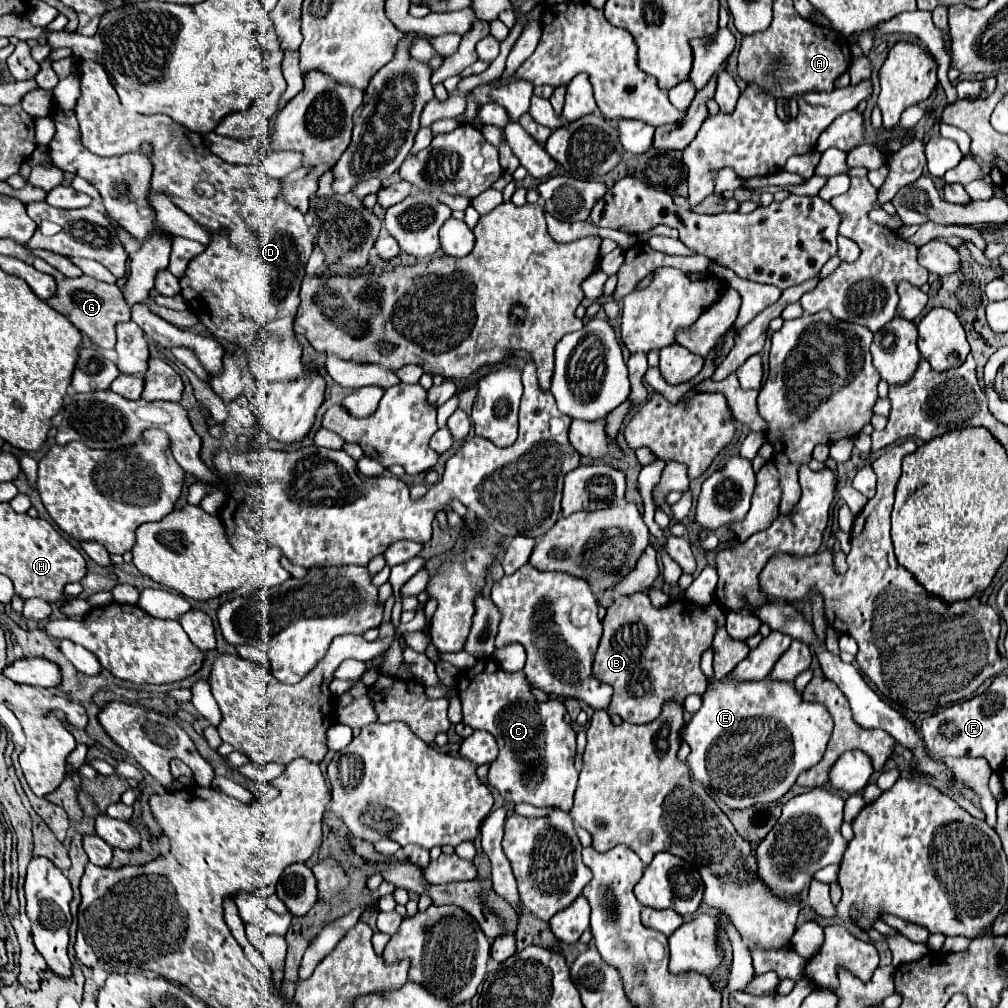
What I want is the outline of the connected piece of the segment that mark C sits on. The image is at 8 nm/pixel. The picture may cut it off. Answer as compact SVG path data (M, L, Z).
M478 658L476 664L460 674L460 700L462 700L462 722L490 732L498 742L498 756L490 762L488 784L494 786L502 798L510 804L532 804L546 806L546 792L572 792L566 784L576 784L578 772L574 770L574 750L576 750L576 732L572 726L564 722L566 706L560 700L548 698L546 702L538 702L532 694L532 684L528 682L524 670L506 672L498 668L492 658Z

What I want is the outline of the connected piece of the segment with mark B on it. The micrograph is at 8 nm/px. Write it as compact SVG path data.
M642 592L616 596L606 608L604 634L592 666L594 676L614 688L606 712L618 714L630 724L644 724L660 714L662 704L670 696L682 704L688 695L704 694L708 680L700 670L700 656L712 644L714 630L718 624L724 624L724 618L726 610L720 610L716 602L698 606L690 600L676 600L654 608Z

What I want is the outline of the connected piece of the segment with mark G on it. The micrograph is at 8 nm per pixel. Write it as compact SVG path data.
M36 258L32 266L40 272L44 272L44 274L54 276L54 280L58 284L58 292L56 292L54 298L48 300L48 306L54 308L56 312L64 314L98 348L114 348L114 344L116 344L116 332L114 332L116 324L130 320L130 306L124 302L122 290L116 284L106 284L106 282L100 282L96 278L90 278L90 276L66 278L56 268L52 268L50 264L46 264L40 258Z

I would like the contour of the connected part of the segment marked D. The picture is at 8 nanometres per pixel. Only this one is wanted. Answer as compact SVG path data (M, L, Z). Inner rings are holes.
M80 62L80 90L82 94L76 104L80 142L98 156L114 156L114 148L130 148L130 142L150 142L150 160L154 164L152 190L166 194L180 210L202 224L202 228L212 230L212 242L202 254L188 262L188 268L180 278L180 294L188 302L190 310L200 318L200 322L216 340L236 344L248 354L248 370L258 382L266 384L300 378L304 374L302 344L296 340L292 326L300 304L300 284L304 278L304 268L314 248L314 236L310 234L304 216L296 208L288 206L280 196L276 196L280 190L280 182L268 178L256 166L236 166L220 160L204 146L204 138L200 134L190 132L164 114L144 116L126 112L118 100L114 86L110 84L106 70L98 62Z

